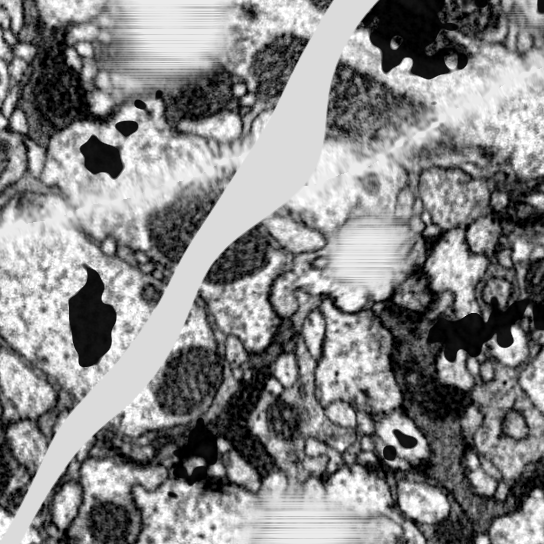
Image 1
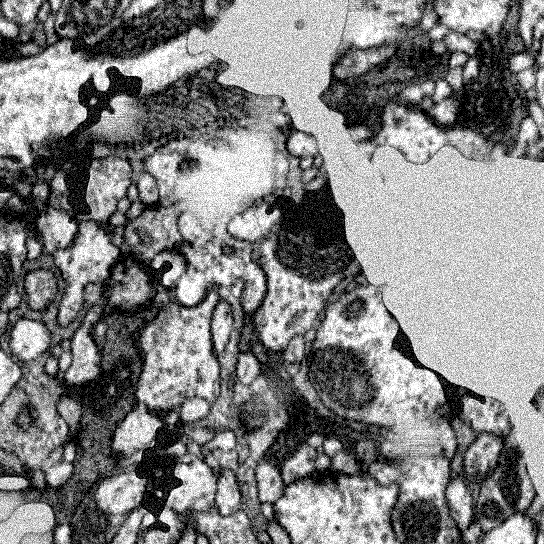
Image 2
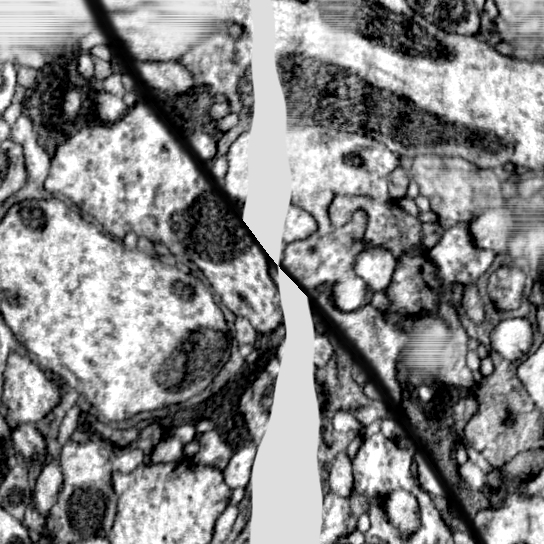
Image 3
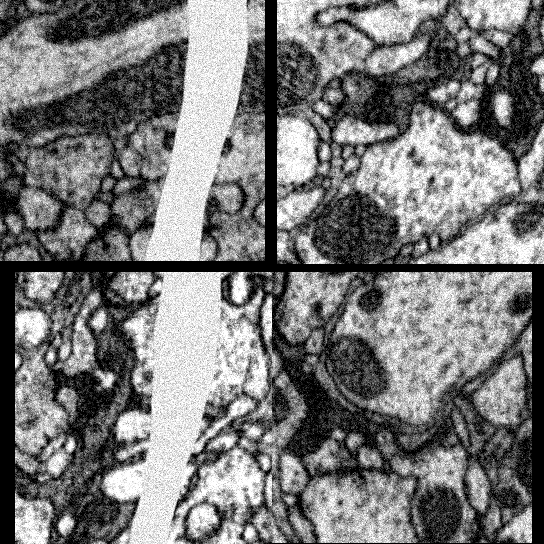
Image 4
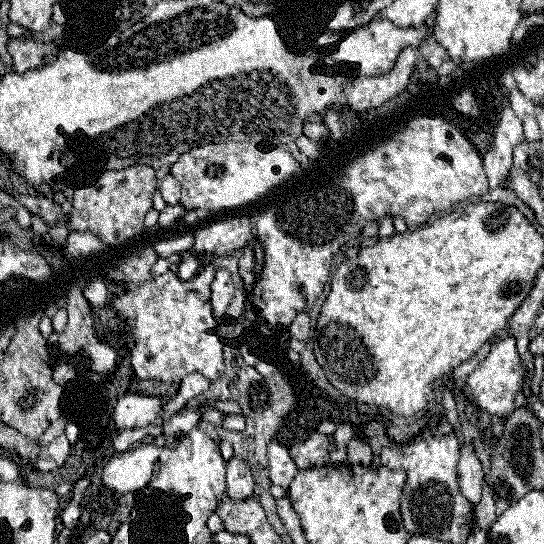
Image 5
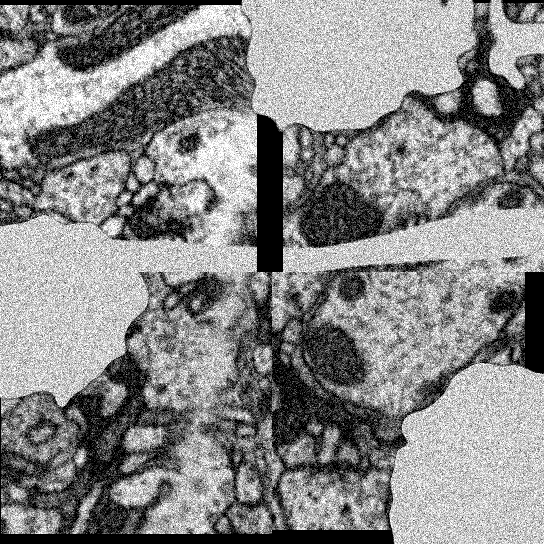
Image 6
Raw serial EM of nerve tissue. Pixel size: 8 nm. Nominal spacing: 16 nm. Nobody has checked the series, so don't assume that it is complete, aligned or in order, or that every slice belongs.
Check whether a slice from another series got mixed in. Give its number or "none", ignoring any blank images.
none

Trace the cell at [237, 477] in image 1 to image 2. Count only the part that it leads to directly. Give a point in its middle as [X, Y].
[301, 465]

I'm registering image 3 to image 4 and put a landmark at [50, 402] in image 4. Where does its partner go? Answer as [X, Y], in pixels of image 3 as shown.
[482, 414]

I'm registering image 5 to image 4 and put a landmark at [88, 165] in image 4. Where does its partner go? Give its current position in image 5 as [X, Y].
[131, 200]

